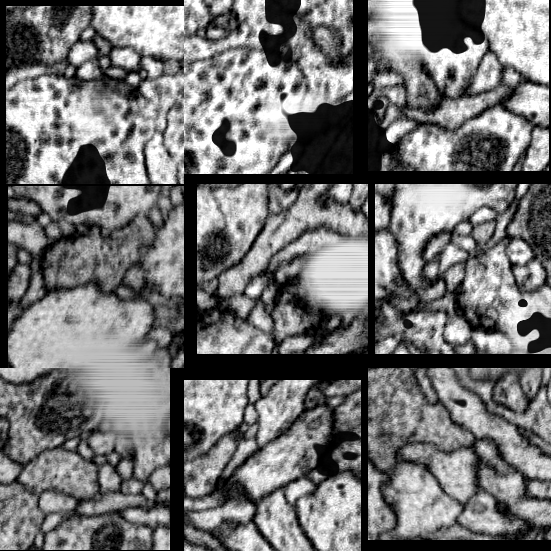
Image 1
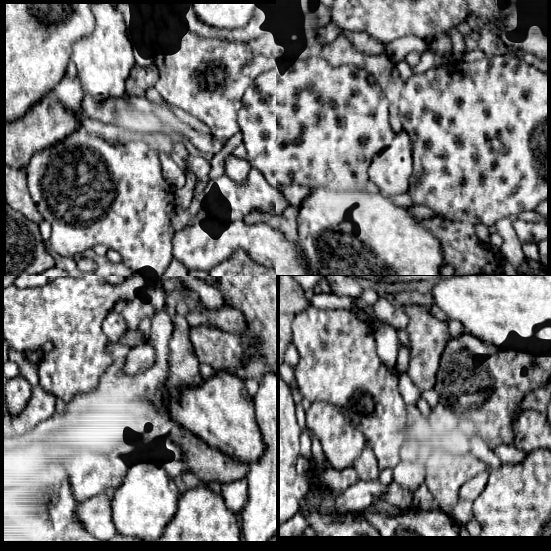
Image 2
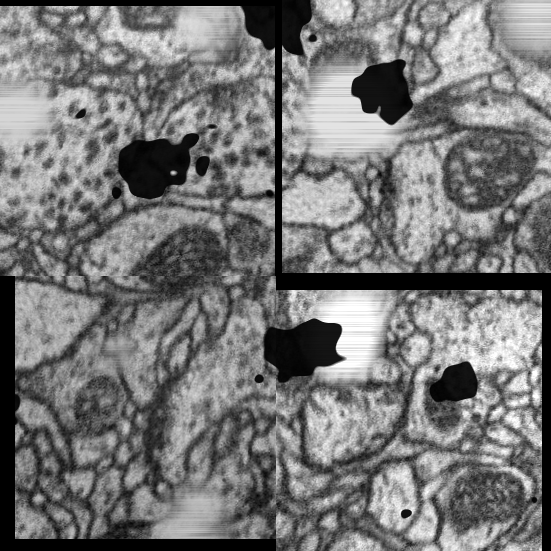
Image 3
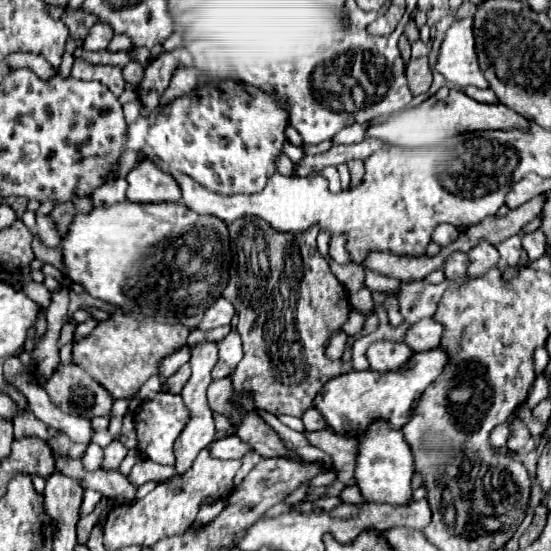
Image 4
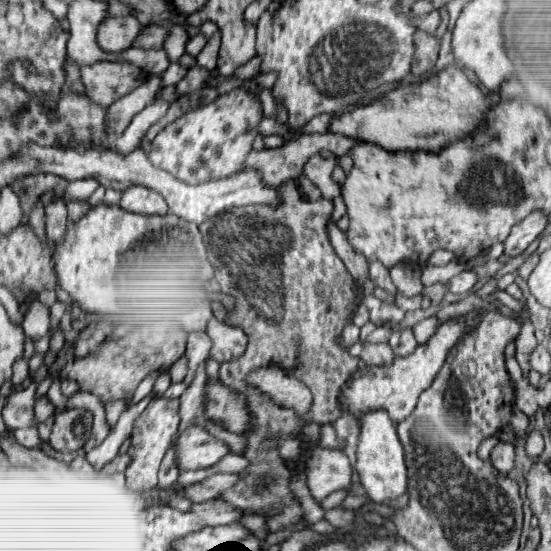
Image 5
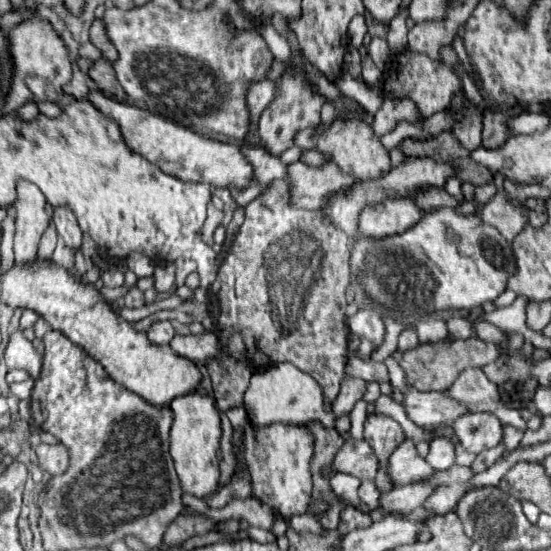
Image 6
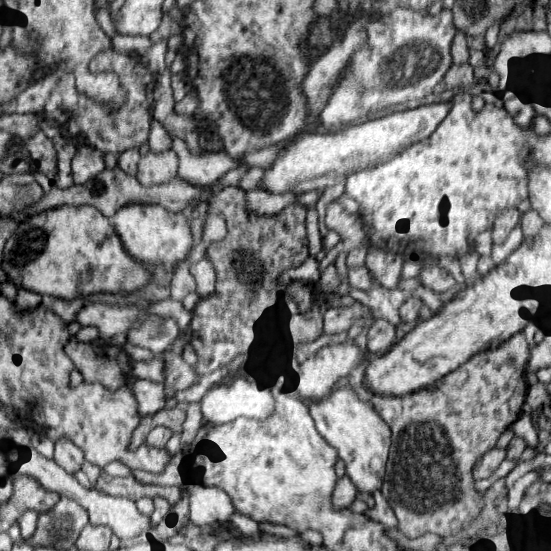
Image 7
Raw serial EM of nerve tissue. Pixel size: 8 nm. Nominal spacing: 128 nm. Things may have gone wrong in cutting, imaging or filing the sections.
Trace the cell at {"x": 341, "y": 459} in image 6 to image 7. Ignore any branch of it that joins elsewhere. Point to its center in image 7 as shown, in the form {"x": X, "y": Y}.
{"x": 32, "y": 363}

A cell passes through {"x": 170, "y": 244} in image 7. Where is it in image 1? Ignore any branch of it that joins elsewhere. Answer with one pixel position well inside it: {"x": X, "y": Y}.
{"x": 161, "y": 168}

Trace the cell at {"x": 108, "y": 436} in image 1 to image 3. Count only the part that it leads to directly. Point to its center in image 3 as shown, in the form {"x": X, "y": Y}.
{"x": 87, "y": 451}

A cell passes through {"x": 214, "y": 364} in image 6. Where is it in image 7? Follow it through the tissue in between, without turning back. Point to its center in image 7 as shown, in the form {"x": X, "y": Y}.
{"x": 243, "y": 319}

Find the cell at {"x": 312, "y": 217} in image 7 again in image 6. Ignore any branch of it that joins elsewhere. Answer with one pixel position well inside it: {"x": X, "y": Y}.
{"x": 243, "y": 200}

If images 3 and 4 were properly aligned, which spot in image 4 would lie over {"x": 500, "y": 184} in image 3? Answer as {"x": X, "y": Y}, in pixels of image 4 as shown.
{"x": 493, "y": 179}

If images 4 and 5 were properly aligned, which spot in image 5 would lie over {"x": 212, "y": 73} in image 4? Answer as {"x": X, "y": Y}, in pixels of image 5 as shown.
{"x": 233, "y": 71}

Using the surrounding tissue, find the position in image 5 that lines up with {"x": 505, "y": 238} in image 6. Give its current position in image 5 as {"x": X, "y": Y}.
{"x": 44, "y": 235}

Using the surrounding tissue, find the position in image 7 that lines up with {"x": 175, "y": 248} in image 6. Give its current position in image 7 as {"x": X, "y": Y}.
{"x": 378, "y": 243}

